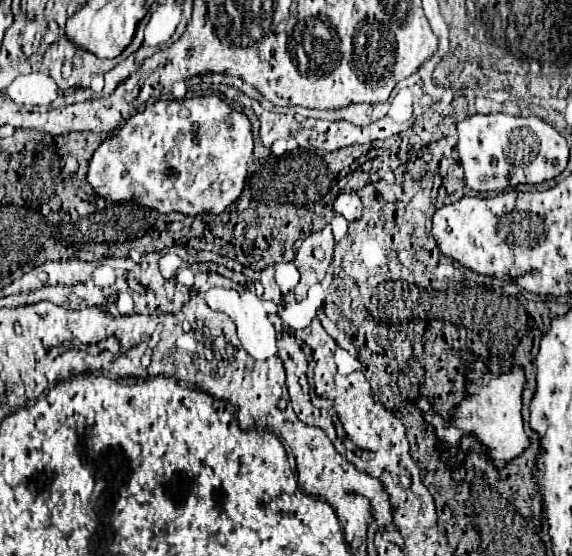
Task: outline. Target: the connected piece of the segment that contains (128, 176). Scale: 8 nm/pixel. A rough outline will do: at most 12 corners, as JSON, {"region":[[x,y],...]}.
{"region":[[217,95],[155,101],[87,181],[159,213],[223,213],[253,135]]}

